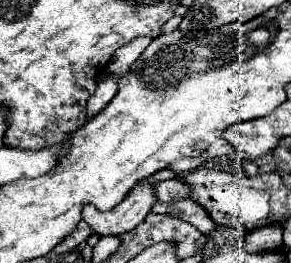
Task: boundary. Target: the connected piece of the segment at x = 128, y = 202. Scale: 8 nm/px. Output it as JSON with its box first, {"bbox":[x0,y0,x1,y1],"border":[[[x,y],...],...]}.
{"bbox":[82,181,156,235],"border":[[[142,181],[114,209],[102,213],[96,207],[84,207],[82,217],[94,233],[118,235],[118,233],[124,233],[124,231],[132,231],[136,225],[140,225],[142,219],[150,213],[154,203],[156,203],[154,185],[148,183],[148,181]]]}

